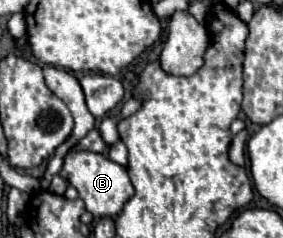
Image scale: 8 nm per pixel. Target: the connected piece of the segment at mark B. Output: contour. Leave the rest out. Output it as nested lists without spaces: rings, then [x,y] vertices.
[[[68,152],[62,168],[62,176],[70,180],[70,184],[78,190],[80,198],[86,202],[86,210],[96,218],[116,218],[122,212],[122,206],[134,196],[134,186],[128,178],[126,168],[108,160],[102,154],[94,152]]]

